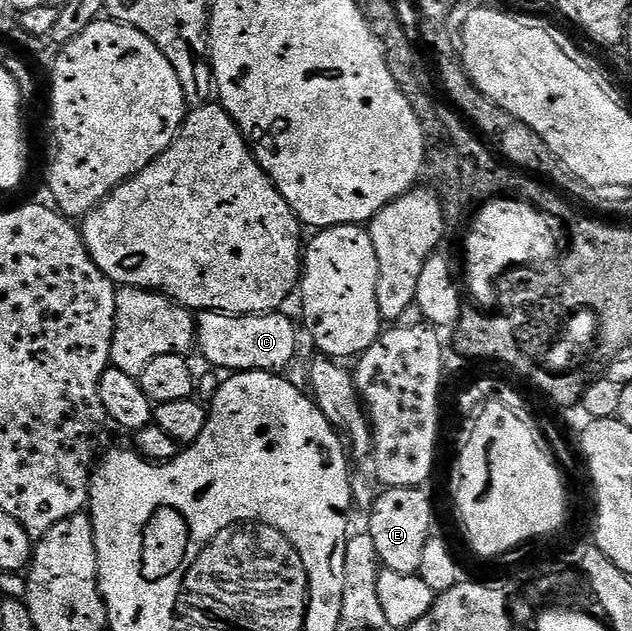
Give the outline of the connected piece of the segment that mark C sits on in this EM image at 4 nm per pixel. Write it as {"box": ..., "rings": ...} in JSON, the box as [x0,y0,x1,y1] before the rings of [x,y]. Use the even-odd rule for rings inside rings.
{"box":[196,311,296,373],"rings":[[[283,311],[262,316],[227,316],[224,312],[200,312],[196,320],[198,352],[213,369],[229,368],[229,373],[283,373],[296,356],[296,324]]]}

